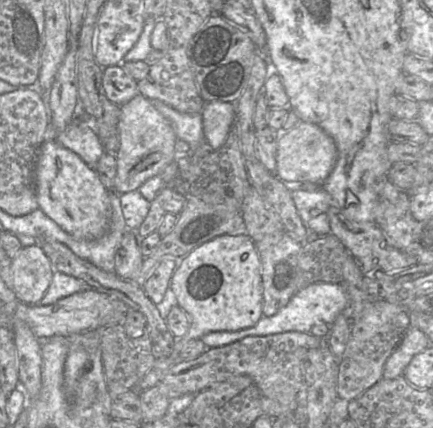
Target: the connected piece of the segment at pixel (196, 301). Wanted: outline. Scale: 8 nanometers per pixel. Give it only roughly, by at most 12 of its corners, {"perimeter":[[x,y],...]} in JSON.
{"perimeter":[[239,231],[183,257],[169,288],[189,330],[137,392],[159,384],[183,346],[263,316],[261,261]]}

